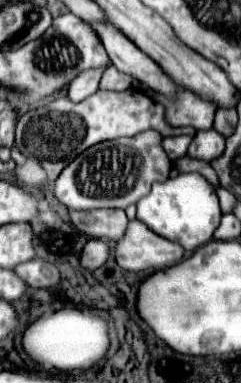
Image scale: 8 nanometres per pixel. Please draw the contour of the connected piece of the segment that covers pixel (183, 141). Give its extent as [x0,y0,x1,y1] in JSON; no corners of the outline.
[162,135,192,161]

